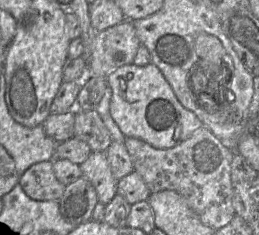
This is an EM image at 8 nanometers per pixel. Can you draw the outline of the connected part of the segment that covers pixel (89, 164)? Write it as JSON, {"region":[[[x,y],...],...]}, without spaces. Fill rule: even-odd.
{"region":[[[92,151],[79,166],[82,176],[95,188],[98,202],[107,205],[117,194],[118,180],[112,174],[106,153]]]}

